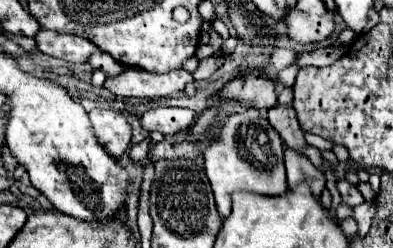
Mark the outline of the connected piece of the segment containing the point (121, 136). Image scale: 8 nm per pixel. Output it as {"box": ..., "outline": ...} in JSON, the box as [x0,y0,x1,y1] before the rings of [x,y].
{"box":[90,110,132,158],"outline":[[[92,110],[90,122],[102,146],[108,148],[108,152],[114,158],[120,158],[126,152],[132,138],[132,128],[124,114],[116,110]]]}

